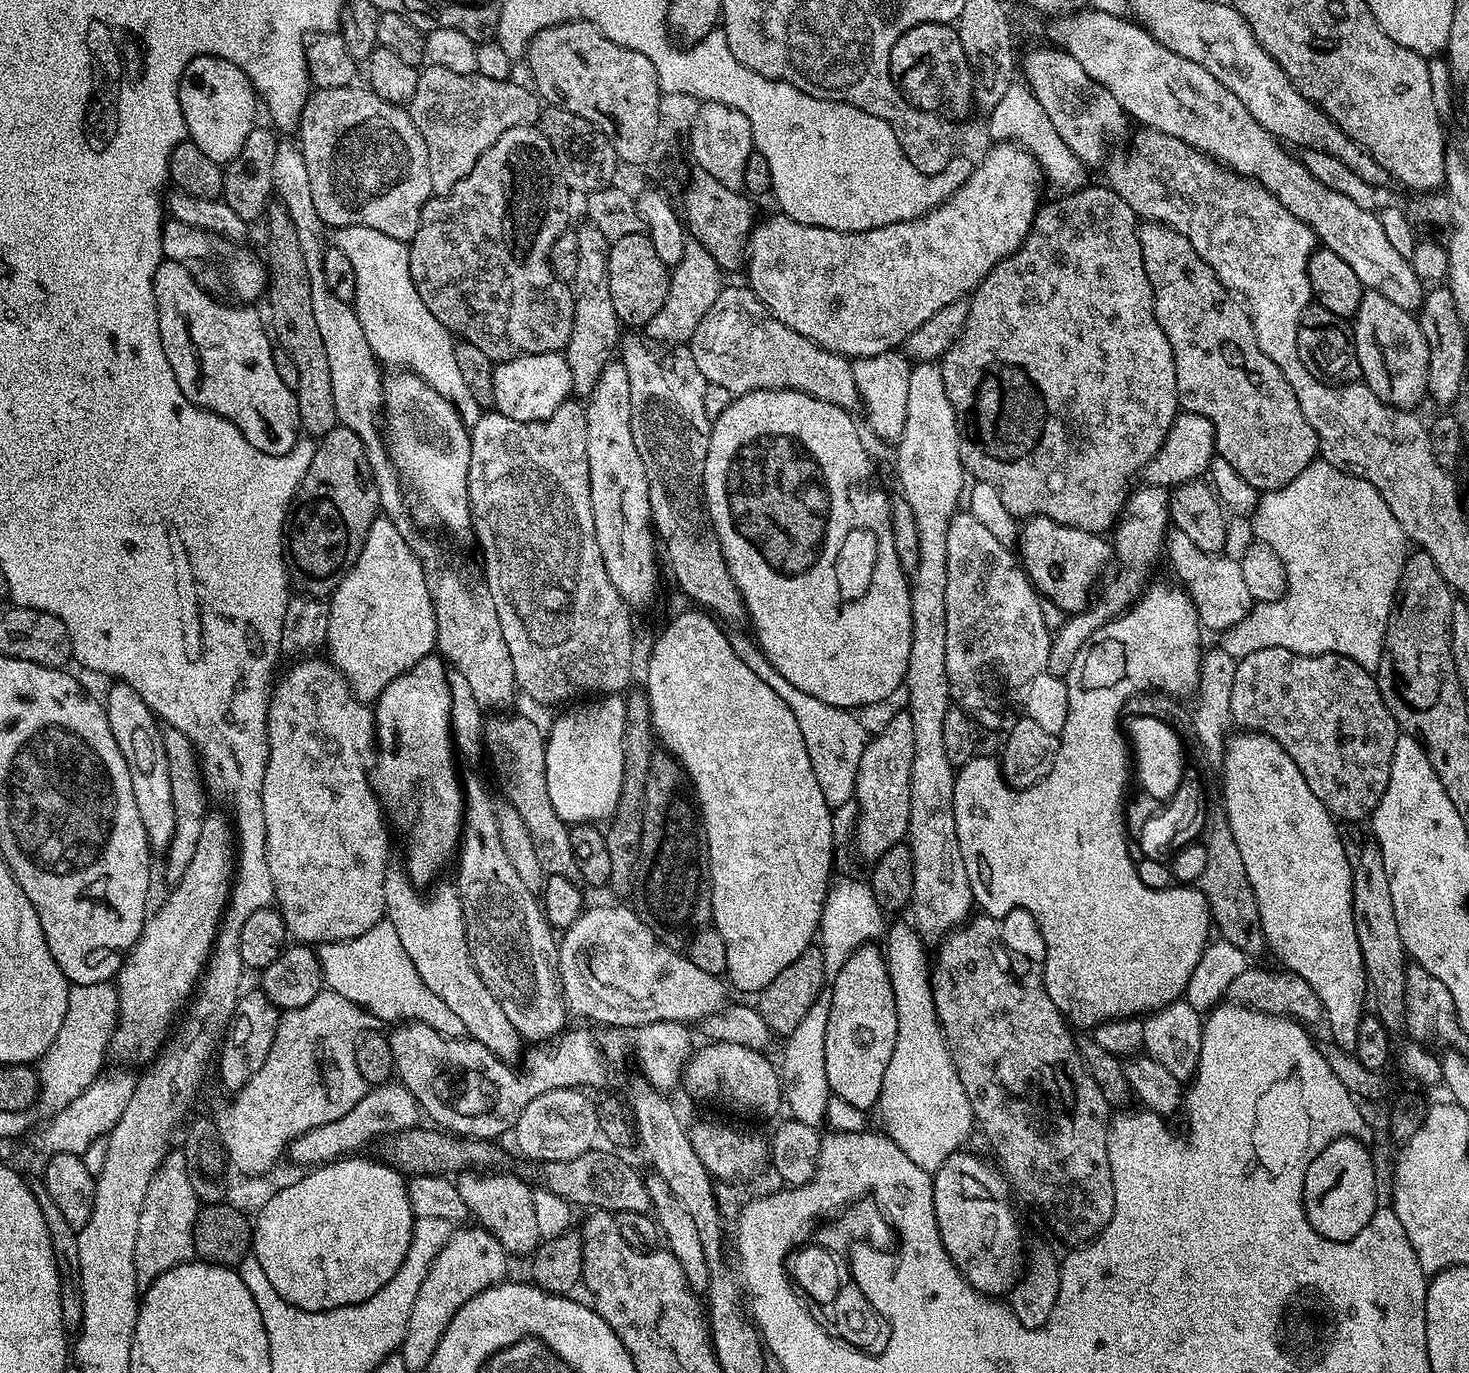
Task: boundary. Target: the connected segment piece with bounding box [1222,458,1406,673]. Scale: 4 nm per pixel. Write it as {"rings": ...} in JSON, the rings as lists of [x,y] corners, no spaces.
{"rings":[[[1317,458],[1312,461],[1310,466],[1306,466],[1306,470],[1302,470],[1302,474],[1298,474],[1298,478],[1294,478],[1286,486],[1282,486],[1273,492],[1263,493],[1262,516],[1263,512],[1265,532],[1263,532],[1263,535],[1266,537],[1268,544],[1274,546],[1278,558],[1282,558],[1282,562],[1288,568],[1288,591],[1285,592],[1281,600],[1275,600],[1269,604],[1257,603],[1252,611],[1248,613],[1248,616],[1242,618],[1228,631],[1225,631],[1222,636],[1224,638],[1222,646],[1226,653],[1239,658],[1246,654],[1254,654],[1254,650],[1262,650],[1263,648],[1285,648],[1291,652],[1296,652],[1299,656],[1321,656],[1327,652],[1333,652],[1334,654],[1342,654],[1346,658],[1358,662],[1358,666],[1362,666],[1366,671],[1375,673],[1380,666],[1380,659],[1384,653],[1384,635],[1388,629],[1388,620],[1392,617],[1392,604],[1396,601],[1398,582],[1406,559],[1404,531],[1398,522],[1398,518],[1394,518],[1394,514],[1390,514],[1390,506],[1386,506],[1382,494],[1378,494],[1378,490],[1374,490],[1374,486],[1370,486],[1370,482],[1346,474],[1342,470],[1330,466],[1322,458]]]}

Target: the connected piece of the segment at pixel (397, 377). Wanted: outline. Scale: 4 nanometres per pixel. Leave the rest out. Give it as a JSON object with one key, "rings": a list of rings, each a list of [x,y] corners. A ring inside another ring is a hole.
{"rings":[[[407,370],[397,371],[384,380],[384,402],[382,424],[386,429],[388,455],[400,475],[400,483],[416,499],[414,512],[419,523],[437,524],[456,536],[468,536],[472,531],[472,515],[468,501],[468,471],[470,470],[470,448],[472,437],[469,425],[460,417],[455,404],[433,390],[421,376]]]}

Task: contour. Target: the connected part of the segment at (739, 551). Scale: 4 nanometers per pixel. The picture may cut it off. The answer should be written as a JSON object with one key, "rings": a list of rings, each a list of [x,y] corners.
{"rings":[[[771,388],[770,390],[758,390],[757,392],[747,392],[745,396],[737,396],[733,399],[730,406],[726,406],[726,410],[722,410],[722,414],[717,420],[712,421],[712,433],[710,434],[710,446],[706,454],[706,466],[704,467],[704,507],[708,514],[708,520],[712,524],[714,534],[718,538],[718,542],[722,546],[722,554],[726,560],[726,566],[730,572],[730,578],[734,580],[734,586],[738,588],[745,606],[748,607],[748,620],[756,633],[754,639],[760,645],[760,650],[768,661],[774,666],[774,670],[778,670],[778,674],[782,674],[782,678],[786,678],[786,682],[790,682],[790,686],[798,686],[798,690],[810,694],[810,698],[818,698],[822,702],[826,702],[830,706],[838,706],[849,710],[861,710],[867,704],[880,704],[887,696],[892,696],[896,691],[901,691],[904,675],[908,669],[910,662],[910,638],[912,637],[912,615],[910,614],[910,587],[909,577],[902,570],[902,566],[898,562],[898,554],[894,550],[894,534],[892,533],[892,506],[890,503],[889,493],[884,493],[880,489],[880,484],[876,481],[876,476],[872,473],[872,460],[868,457],[868,452],[864,449],[864,440],[860,437],[860,432],[856,429],[856,424],[852,421],[853,413],[847,408],[839,408],[830,402],[822,402],[818,398],[814,398],[805,392],[798,390],[790,390],[789,388]]]}

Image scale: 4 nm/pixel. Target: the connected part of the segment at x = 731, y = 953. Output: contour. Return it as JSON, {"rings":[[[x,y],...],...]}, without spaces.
{"rings":[[[705,611],[680,612],[660,632],[660,637],[652,644],[652,653],[648,656],[648,673],[644,676],[643,691],[648,698],[648,709],[652,712],[652,731],[655,739],[662,743],[663,751],[669,756],[675,756],[680,761],[687,779],[690,781],[691,791],[694,793],[695,803],[702,817],[704,842],[706,845],[706,859],[708,875],[712,889],[712,919],[711,923],[718,930],[722,942],[726,944],[726,980],[733,989],[740,992],[759,994],[802,950],[813,947],[818,936],[824,900],[828,897],[832,872],[832,809],[828,807],[826,798],[822,794],[822,786],[818,786],[818,778],[814,778],[814,766],[810,766],[810,754],[806,754],[806,742],[802,742],[802,730],[798,730],[798,722],[794,722],[794,714],[790,714],[790,706],[738,658],[732,649],[732,641],[728,634],[724,634],[719,623]]]}

